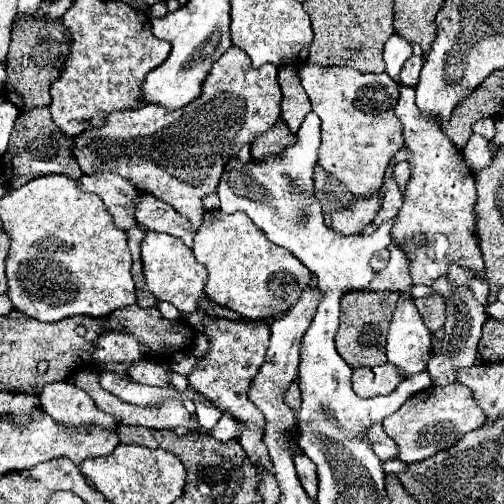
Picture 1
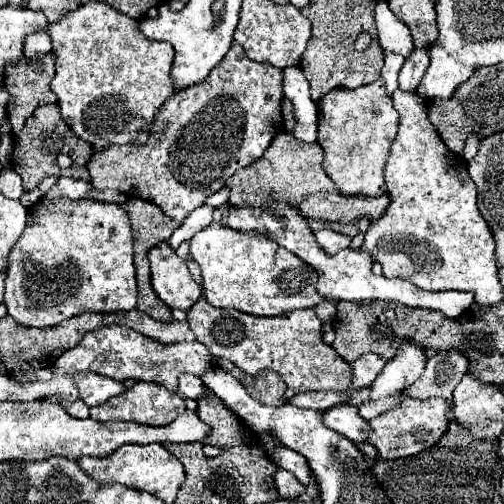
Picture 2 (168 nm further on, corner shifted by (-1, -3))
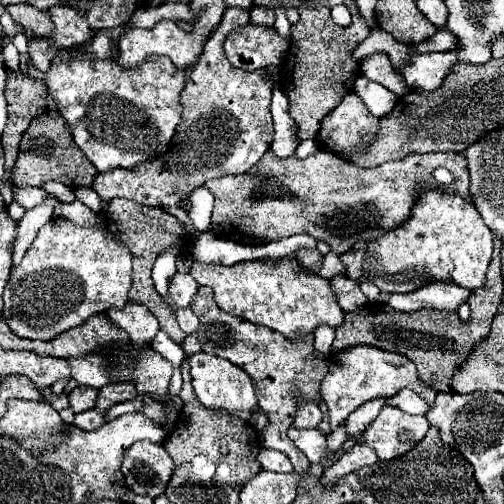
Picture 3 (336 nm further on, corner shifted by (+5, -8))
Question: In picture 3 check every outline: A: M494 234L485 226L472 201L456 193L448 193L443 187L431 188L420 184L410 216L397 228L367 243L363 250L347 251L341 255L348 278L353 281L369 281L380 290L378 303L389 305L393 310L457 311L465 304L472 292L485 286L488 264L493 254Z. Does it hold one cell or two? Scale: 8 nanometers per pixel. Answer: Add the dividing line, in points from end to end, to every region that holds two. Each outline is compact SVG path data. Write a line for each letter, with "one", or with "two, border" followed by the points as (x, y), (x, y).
A: two, border (380, 293), (412, 292), (426, 283), (437, 281), (455, 283), (471, 293)

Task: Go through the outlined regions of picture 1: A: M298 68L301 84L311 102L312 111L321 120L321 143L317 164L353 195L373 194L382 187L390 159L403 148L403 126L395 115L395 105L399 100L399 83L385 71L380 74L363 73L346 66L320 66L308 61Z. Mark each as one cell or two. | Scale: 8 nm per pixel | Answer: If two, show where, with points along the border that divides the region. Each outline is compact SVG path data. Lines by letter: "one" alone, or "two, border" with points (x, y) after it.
A: one

